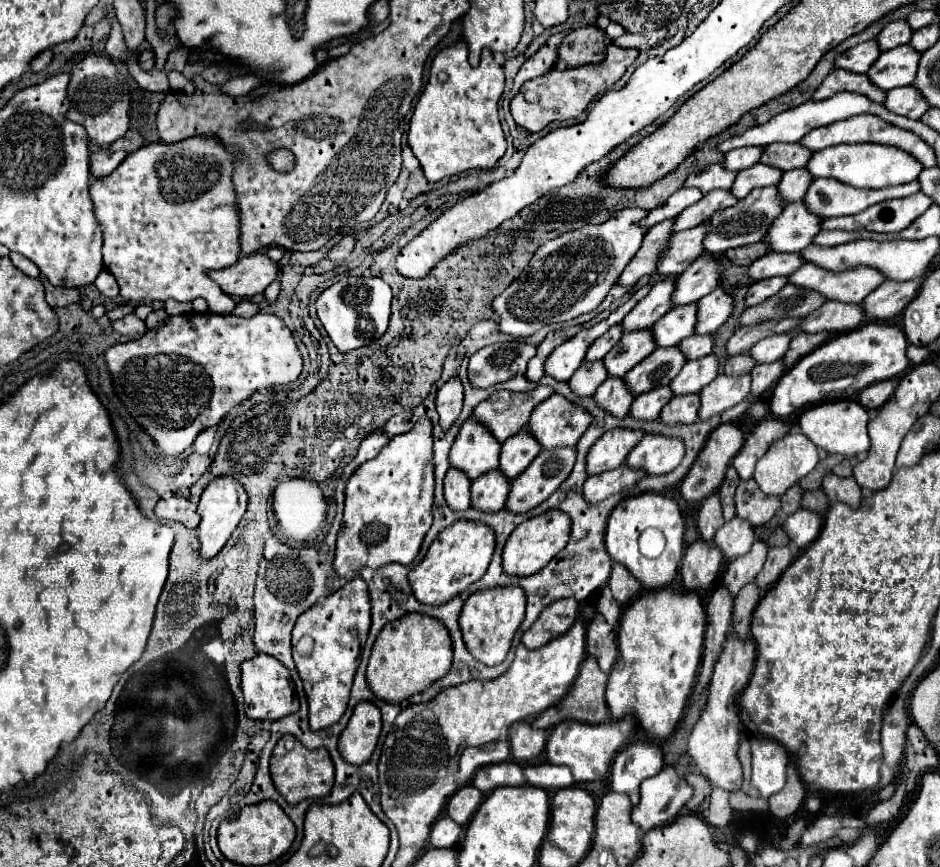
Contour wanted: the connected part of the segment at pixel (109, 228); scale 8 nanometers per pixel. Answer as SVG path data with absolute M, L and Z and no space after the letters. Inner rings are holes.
M194 136L190 140L182 140L176 144L146 144L140 150L128 154L124 158L124 162L108 176L98 178L92 182L90 186L90 198L94 202L94 216L102 228L103 234L103 263L106 270L110 270L120 286L120 296L126 302L154 302L154 300L168 300L174 298L178 302L192 302L196 298L204 298L210 306L210 312L216 314L230 314L236 306L236 302L226 296L218 284L214 284L214 280L208 278L208 270L222 270L228 268L230 264L234 264L240 258L240 226L238 226L238 212L236 212L236 192L232 188L232 154L220 144L220 140L216 140L214 136Z

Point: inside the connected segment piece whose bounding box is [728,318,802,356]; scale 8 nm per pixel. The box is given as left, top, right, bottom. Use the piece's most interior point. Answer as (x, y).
(744, 338)

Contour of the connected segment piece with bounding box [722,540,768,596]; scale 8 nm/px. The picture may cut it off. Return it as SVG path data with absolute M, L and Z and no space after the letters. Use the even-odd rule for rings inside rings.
M756 540L746 556L740 556L740 558L736 558L736 560L732 560L728 564L728 570L726 570L724 578L722 578L722 582L724 582L724 586L728 586L732 596L736 596L744 584L748 584L748 582L752 582L756 578L756 574L764 566L766 554L768 554L766 542Z

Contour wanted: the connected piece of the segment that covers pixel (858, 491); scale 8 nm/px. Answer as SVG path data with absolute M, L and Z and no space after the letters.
M828 474L824 478L824 492L830 502L846 502L850 508L858 508L862 500L862 488L854 478L840 478L836 474Z

